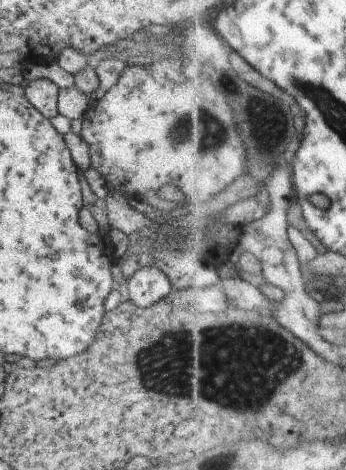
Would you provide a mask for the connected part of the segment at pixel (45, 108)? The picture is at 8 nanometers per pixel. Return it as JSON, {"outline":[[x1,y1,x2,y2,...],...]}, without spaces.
{"outline":[[45,77,29,81,23,87,25,100,48,120,58,114,56,108,57,95,58,88]]}

